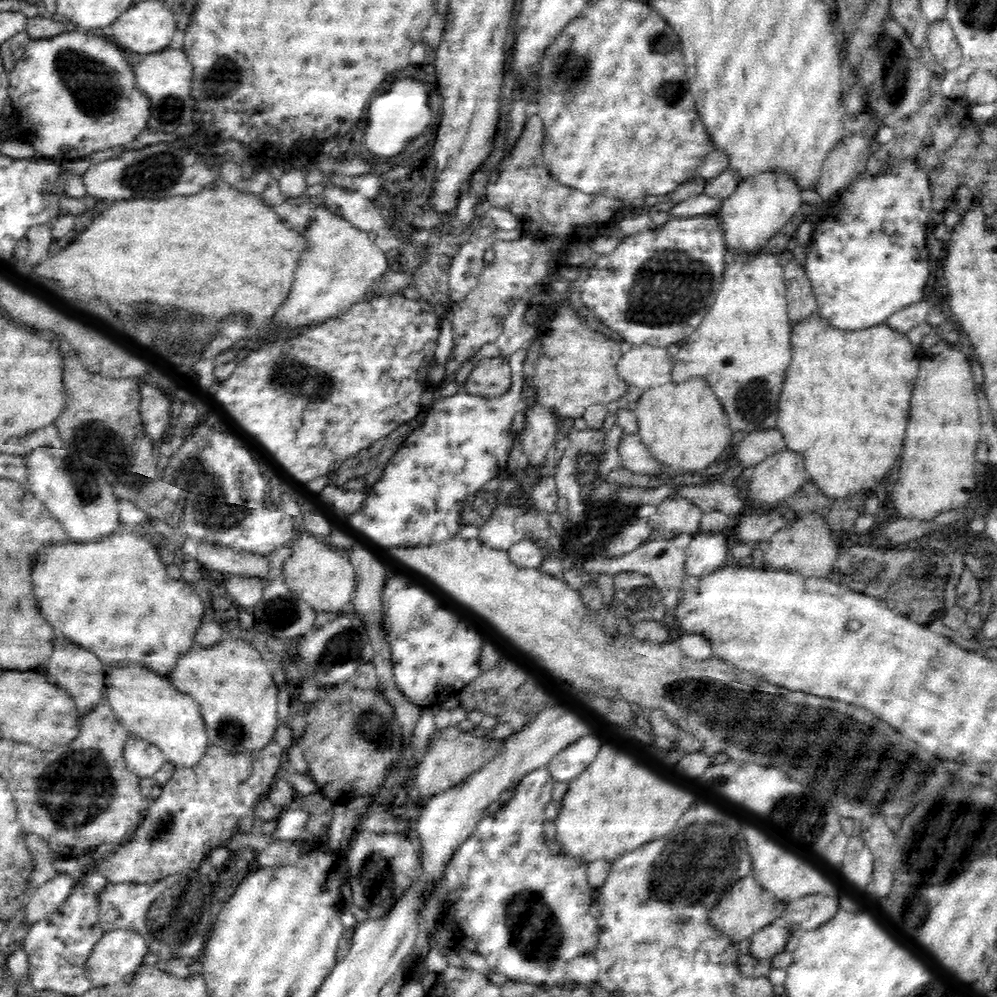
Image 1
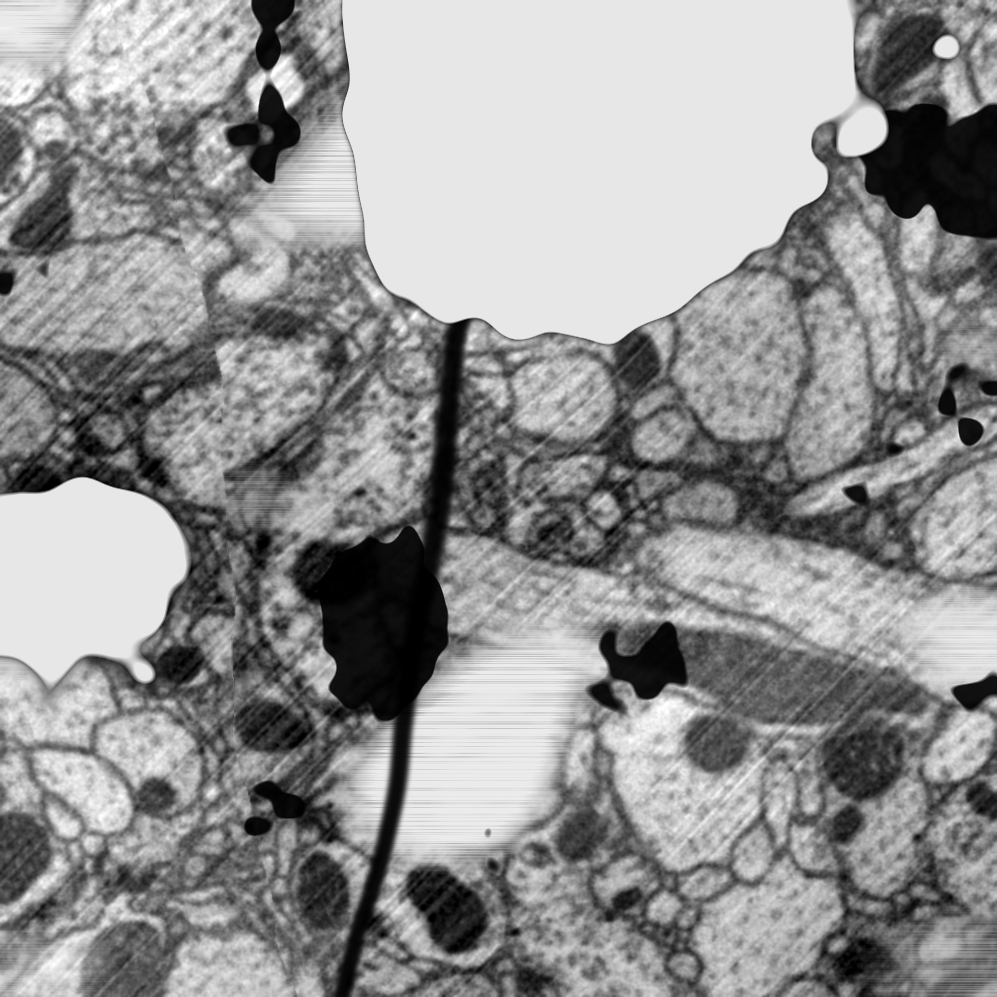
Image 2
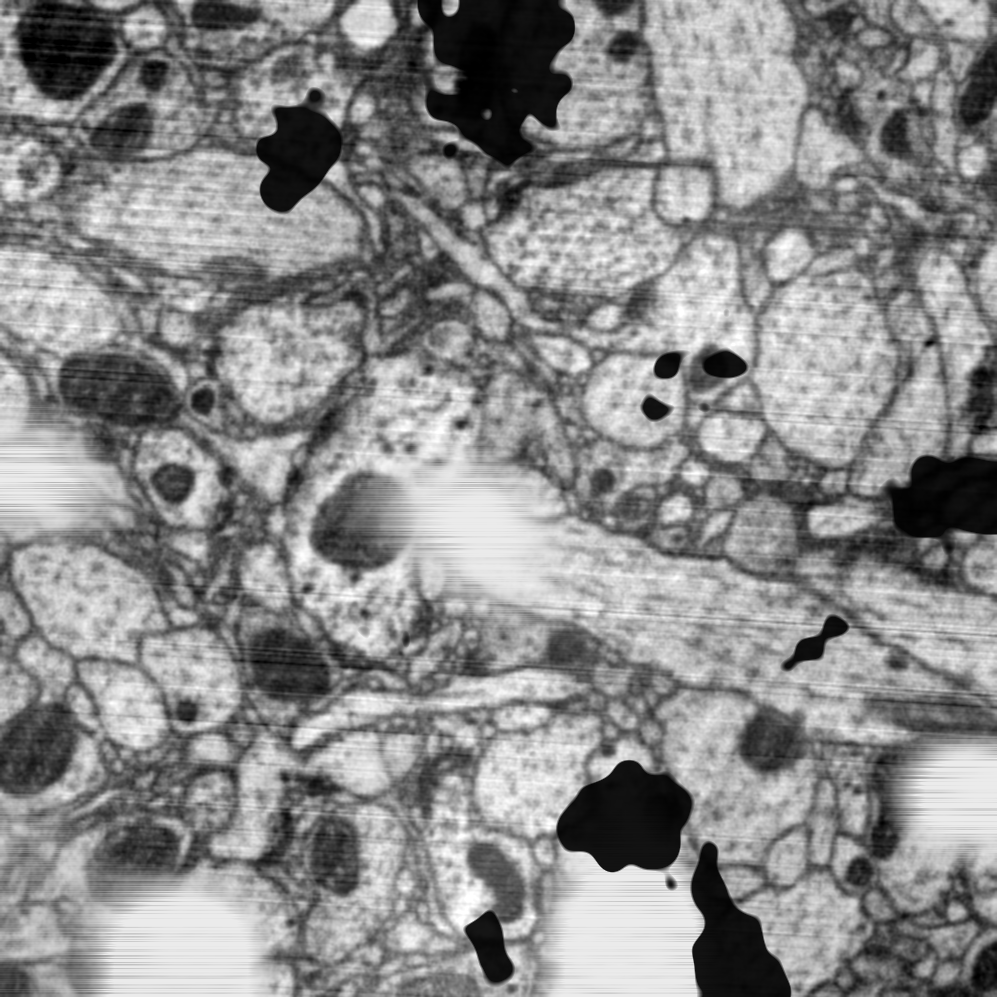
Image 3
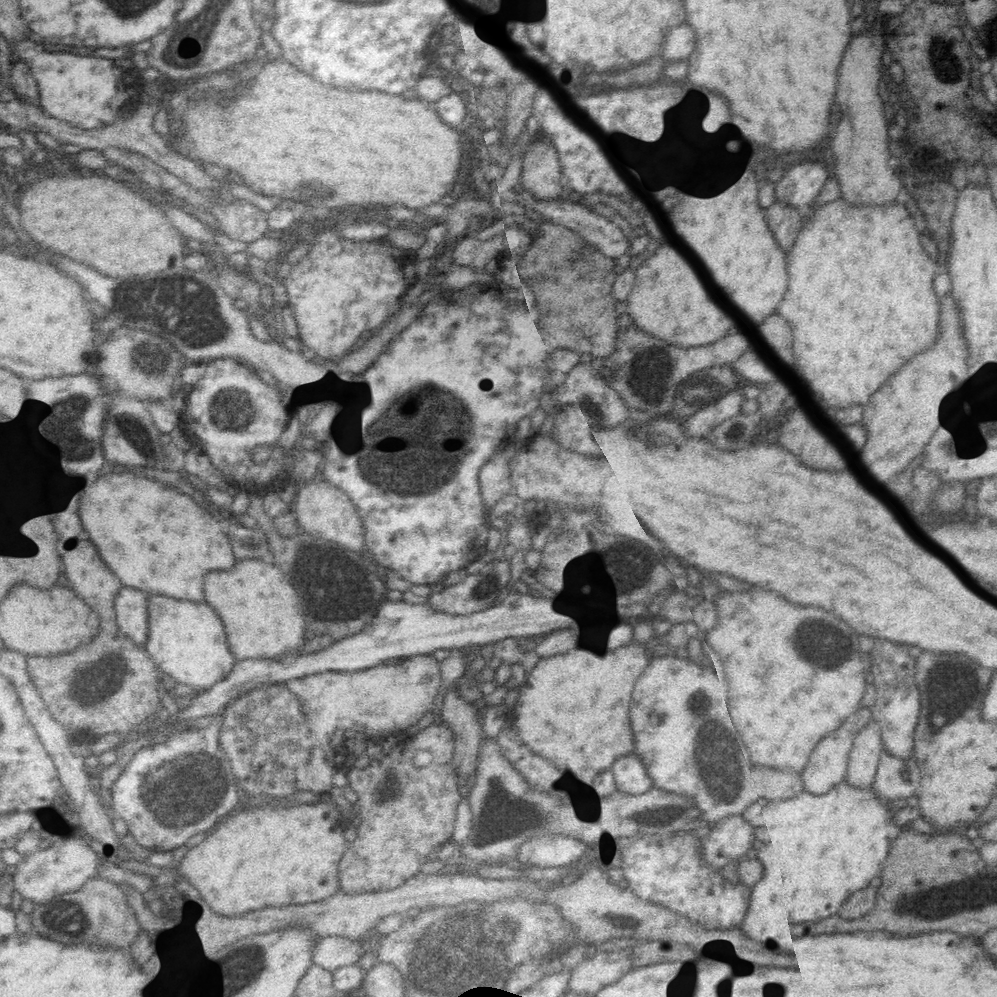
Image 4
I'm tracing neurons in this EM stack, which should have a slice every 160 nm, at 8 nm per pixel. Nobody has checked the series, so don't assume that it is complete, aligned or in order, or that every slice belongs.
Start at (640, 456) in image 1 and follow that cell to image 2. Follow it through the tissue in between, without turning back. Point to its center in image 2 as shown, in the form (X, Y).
(495, 387)

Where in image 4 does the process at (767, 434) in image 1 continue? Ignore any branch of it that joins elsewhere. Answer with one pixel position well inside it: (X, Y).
(774, 332)

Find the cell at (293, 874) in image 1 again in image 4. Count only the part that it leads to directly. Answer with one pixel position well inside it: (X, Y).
(268, 857)

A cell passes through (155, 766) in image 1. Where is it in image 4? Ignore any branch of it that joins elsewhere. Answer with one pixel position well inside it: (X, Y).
(132, 606)

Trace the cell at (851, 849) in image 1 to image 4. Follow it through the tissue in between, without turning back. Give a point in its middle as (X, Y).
(863, 759)

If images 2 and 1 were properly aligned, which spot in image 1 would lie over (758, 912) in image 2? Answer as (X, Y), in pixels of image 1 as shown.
(849, 958)

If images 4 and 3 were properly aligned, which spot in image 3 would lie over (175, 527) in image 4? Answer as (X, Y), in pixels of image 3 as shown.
(121, 603)

